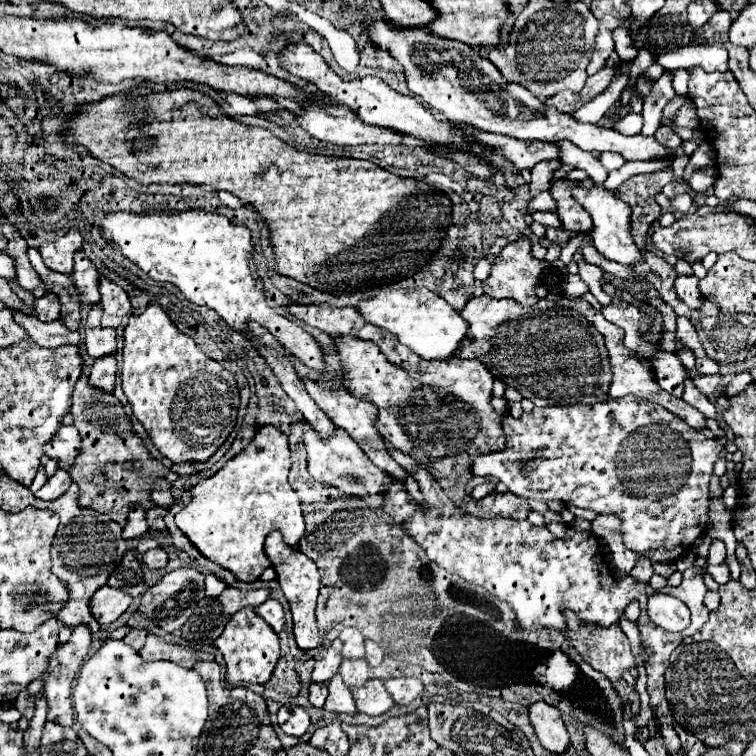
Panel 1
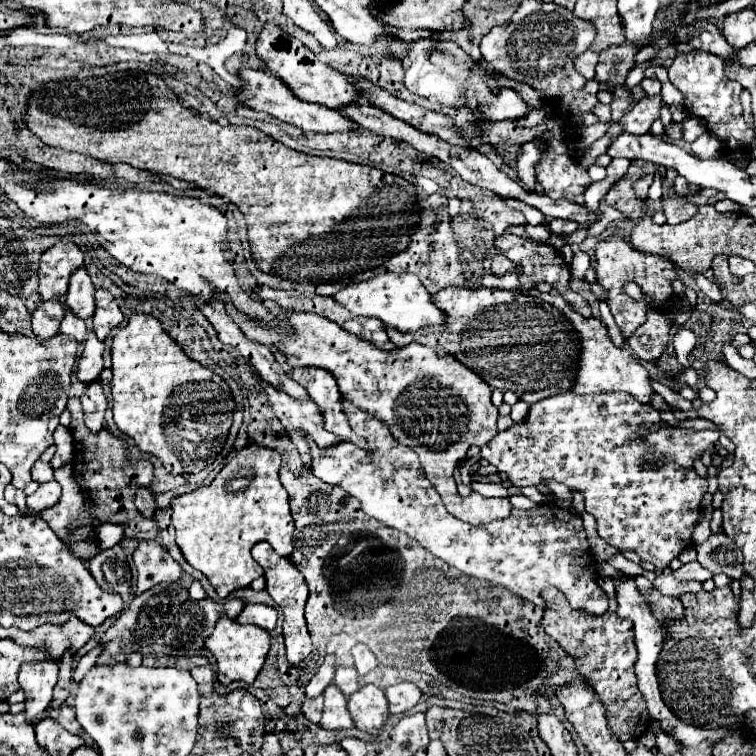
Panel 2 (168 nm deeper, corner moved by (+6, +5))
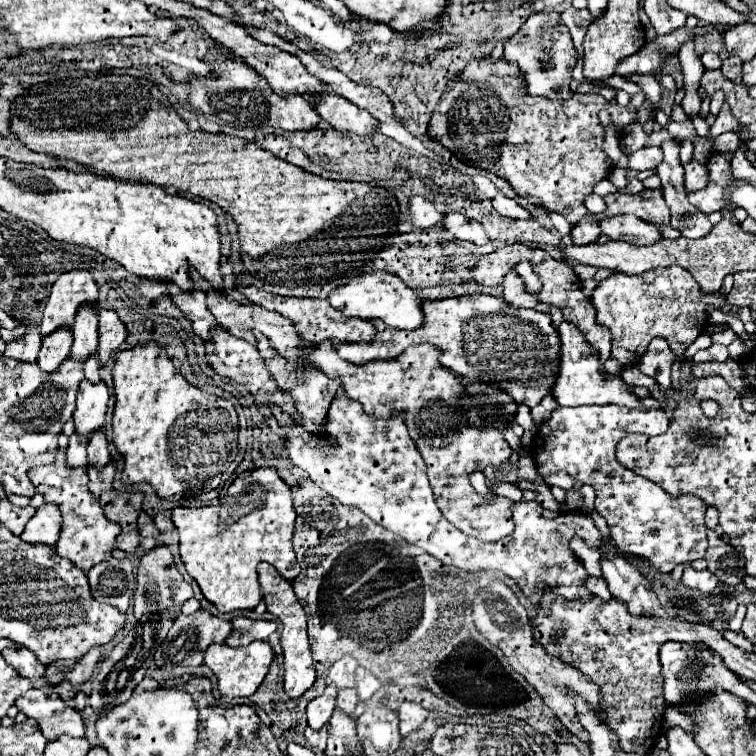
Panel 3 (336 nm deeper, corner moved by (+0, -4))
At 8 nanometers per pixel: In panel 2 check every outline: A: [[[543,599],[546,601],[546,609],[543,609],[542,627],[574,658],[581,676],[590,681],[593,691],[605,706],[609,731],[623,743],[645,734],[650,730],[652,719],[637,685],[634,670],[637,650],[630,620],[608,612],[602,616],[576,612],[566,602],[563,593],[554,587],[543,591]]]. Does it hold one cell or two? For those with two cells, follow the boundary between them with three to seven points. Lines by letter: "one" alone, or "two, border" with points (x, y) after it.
A: one

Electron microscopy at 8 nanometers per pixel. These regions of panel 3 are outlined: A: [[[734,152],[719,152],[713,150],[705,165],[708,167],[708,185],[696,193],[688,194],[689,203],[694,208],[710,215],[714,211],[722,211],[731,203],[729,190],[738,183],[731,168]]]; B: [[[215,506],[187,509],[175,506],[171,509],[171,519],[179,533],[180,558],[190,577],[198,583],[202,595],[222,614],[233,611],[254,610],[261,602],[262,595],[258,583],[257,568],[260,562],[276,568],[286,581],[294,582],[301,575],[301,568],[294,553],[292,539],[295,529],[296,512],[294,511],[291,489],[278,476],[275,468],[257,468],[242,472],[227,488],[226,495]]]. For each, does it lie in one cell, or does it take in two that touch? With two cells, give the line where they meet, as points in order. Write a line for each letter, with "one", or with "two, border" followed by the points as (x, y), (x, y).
A: one
B: one

